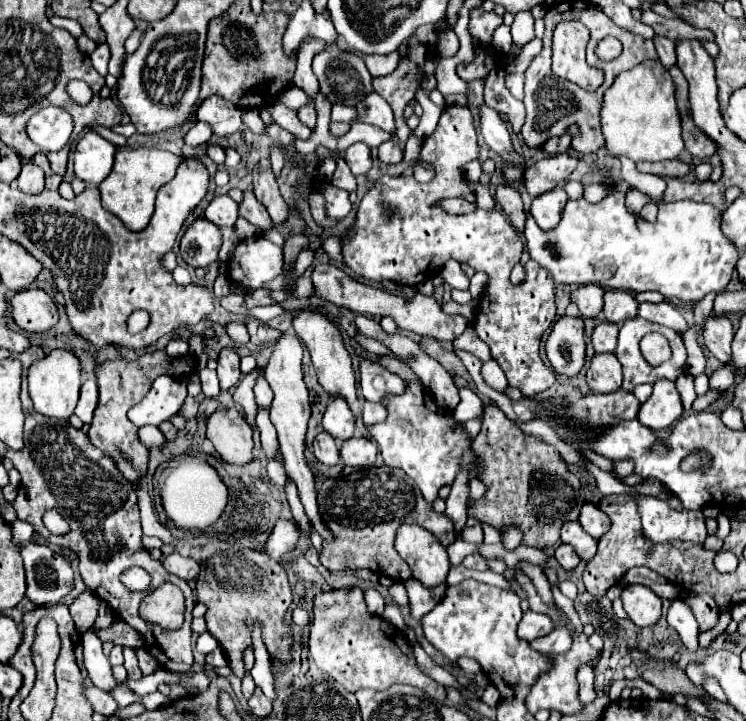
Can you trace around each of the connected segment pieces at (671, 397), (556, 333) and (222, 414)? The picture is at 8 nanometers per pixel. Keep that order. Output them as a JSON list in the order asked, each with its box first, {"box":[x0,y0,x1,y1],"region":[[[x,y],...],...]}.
[{"box":[638,378,682,430],"region":[[[658,378],[654,382],[652,396],[640,406],[638,420],[652,430],[664,430],[672,426],[682,412],[682,398],[676,390],[676,384],[672,380]]]},{"box":[546,316,584,376],"region":[[[562,316],[546,342],[546,354],[556,374],[574,376],[584,366],[584,322],[574,316]]]},{"box":[208,408,252,464],"region":[[[236,408],[218,410],[208,420],[208,440],[228,464],[252,462],[252,428]]]}]

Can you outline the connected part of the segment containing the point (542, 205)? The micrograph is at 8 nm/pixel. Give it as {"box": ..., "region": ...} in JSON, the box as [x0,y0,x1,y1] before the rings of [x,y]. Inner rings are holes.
{"box":[530,186,568,230],"region":[[[556,186],[556,190],[550,190],[548,194],[542,194],[540,198],[532,200],[530,214],[534,216],[536,224],[542,230],[550,230],[560,222],[566,202],[568,202],[568,194],[564,186]]]}

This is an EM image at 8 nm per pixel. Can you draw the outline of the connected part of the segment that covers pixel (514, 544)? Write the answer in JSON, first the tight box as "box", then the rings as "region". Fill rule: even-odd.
{"box":[500,526,522,550],"region":[[[508,526],[508,530],[500,530],[502,536],[502,546],[506,550],[516,550],[522,544],[522,534],[516,530],[516,526]]]}

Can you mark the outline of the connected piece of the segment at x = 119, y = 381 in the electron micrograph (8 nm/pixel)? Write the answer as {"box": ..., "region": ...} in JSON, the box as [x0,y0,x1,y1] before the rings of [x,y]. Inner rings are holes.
{"box":[88,350,176,486],"region":[[[154,350],[150,354],[144,354],[138,360],[110,360],[110,362],[102,362],[96,364],[96,380],[98,380],[98,408],[94,412],[94,422],[90,426],[88,438],[90,442],[104,450],[108,456],[112,456],[118,462],[120,472],[124,474],[124,478],[128,478],[134,486],[142,480],[142,476],[146,474],[146,464],[148,464],[148,448],[138,440],[138,428],[128,422],[126,412],[138,404],[150,390],[152,382],[156,380],[156,376],[176,376],[174,372],[174,360],[168,358],[168,354],[164,354],[164,350]],[[120,450],[124,450],[128,454],[130,460],[124,460],[120,456]]]}

